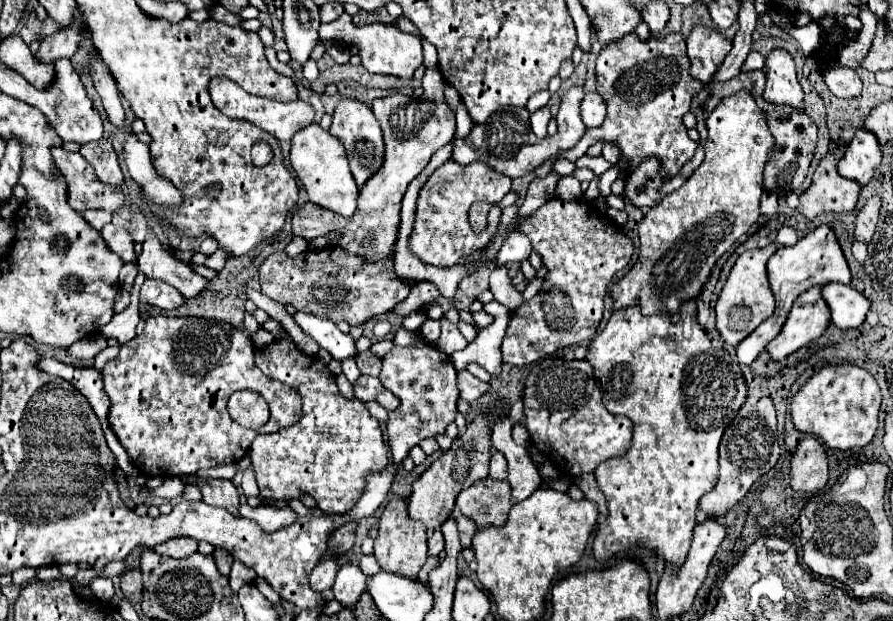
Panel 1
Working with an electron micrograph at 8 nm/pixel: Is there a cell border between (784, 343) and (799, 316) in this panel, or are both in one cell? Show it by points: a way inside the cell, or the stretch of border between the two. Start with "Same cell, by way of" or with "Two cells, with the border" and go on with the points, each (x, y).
Same cell, by way of (792, 328)

